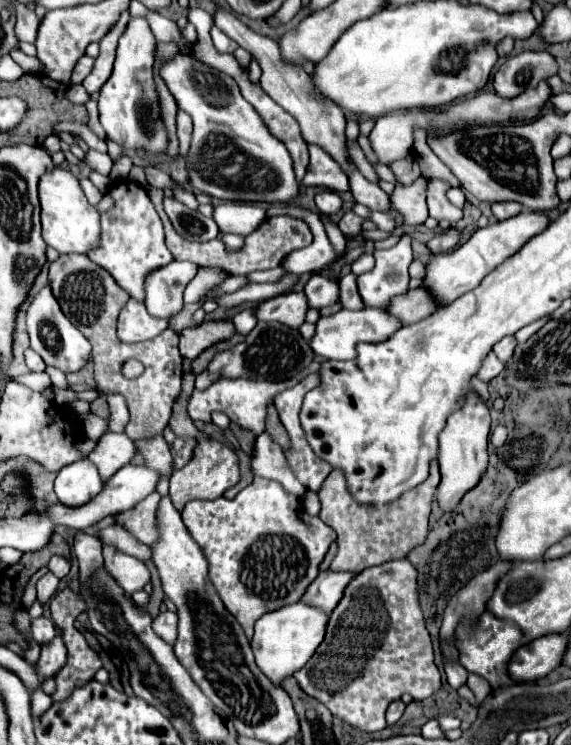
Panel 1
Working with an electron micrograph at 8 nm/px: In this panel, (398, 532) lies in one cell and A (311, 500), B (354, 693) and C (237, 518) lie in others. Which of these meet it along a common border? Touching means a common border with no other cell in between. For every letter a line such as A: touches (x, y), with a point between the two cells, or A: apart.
A: touches (320, 504)
B: touches (380, 564)
C: touches (329, 526)

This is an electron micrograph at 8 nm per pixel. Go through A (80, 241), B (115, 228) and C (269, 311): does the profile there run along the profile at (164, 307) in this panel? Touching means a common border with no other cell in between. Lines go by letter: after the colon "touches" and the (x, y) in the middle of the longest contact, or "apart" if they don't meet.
A: apart
B: touches (148, 275)
C: apart

